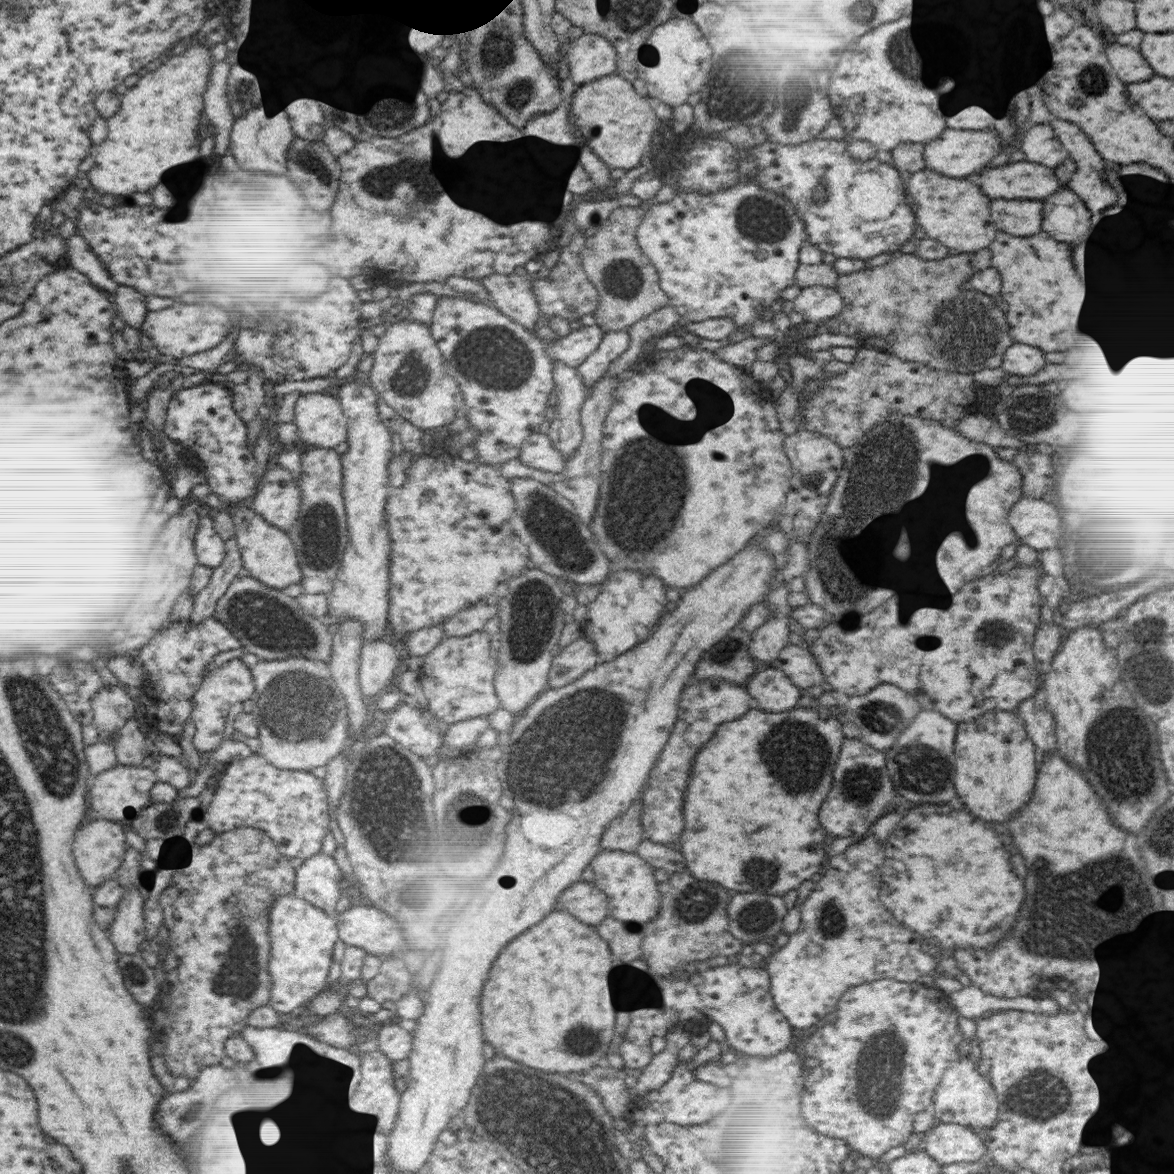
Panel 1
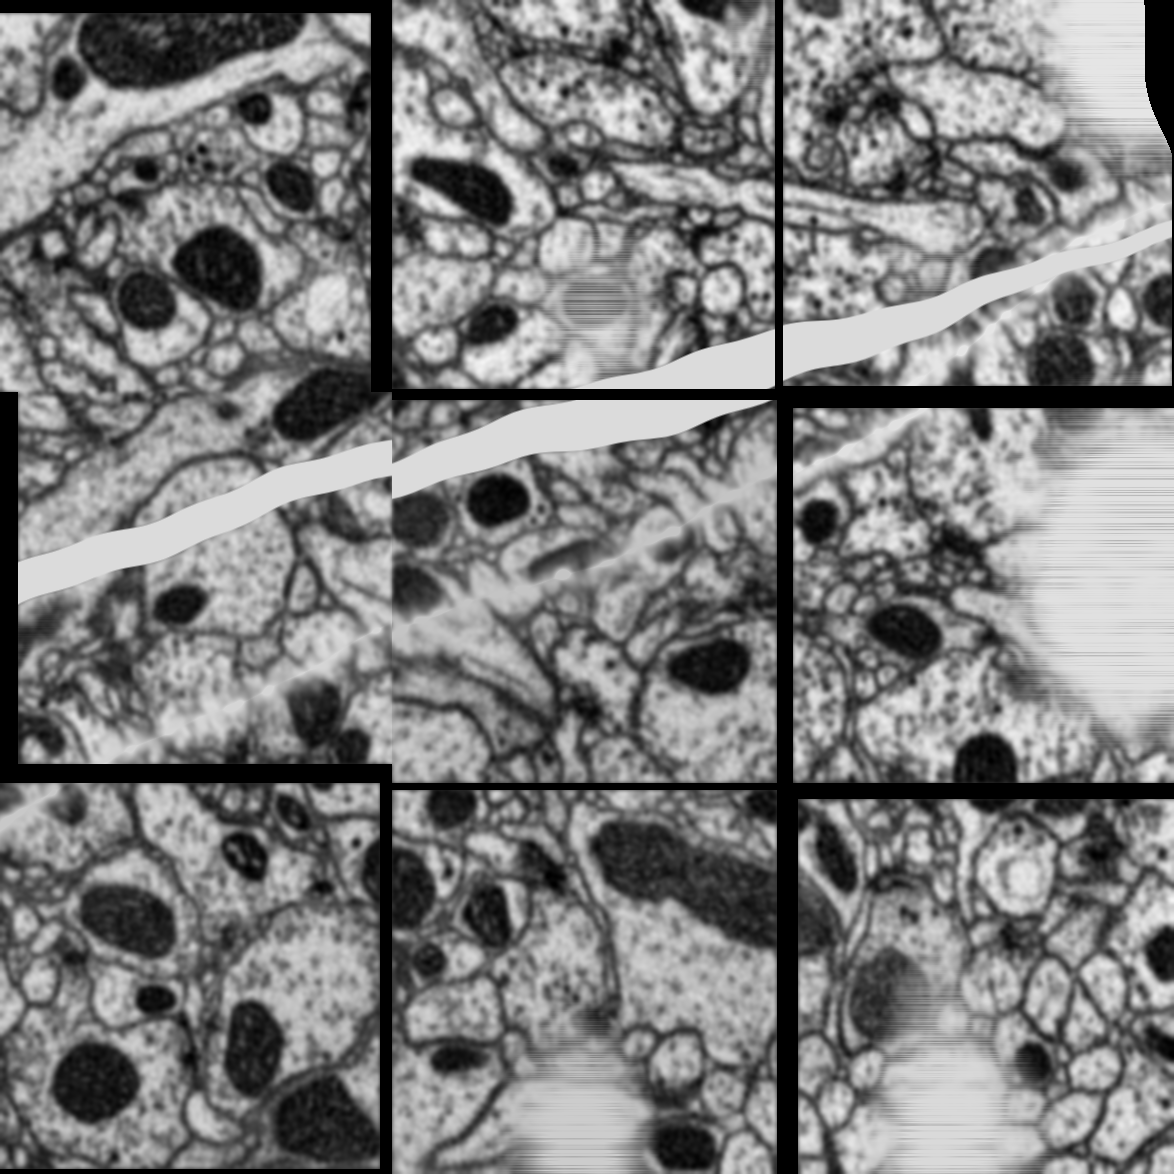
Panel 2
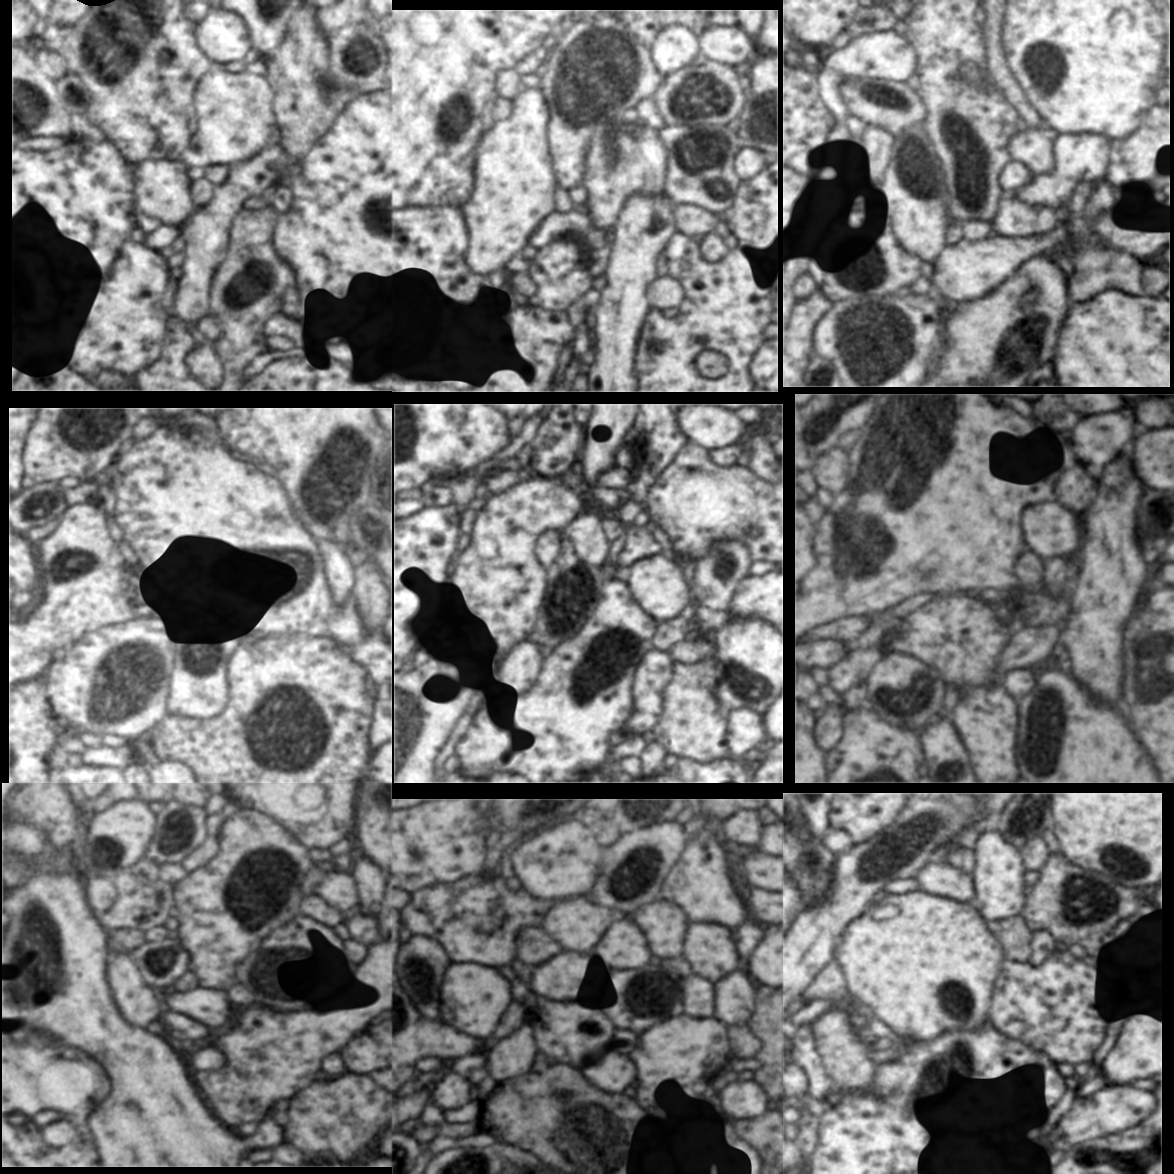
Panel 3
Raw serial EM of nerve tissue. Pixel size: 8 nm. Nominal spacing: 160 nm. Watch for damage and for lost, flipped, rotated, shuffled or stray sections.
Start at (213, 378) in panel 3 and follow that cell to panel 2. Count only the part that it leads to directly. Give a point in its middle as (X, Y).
(838, 600)

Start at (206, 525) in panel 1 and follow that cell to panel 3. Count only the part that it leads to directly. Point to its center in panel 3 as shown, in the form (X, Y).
(590, 543)

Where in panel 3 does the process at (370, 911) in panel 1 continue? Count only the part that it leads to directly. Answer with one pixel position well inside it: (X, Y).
(340, 889)

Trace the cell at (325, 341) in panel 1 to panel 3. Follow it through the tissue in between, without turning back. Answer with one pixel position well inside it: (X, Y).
(727, 305)

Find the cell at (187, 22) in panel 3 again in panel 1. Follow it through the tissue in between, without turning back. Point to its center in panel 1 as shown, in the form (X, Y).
(508, 74)

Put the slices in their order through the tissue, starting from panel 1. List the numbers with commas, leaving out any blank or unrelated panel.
1, 2, 3

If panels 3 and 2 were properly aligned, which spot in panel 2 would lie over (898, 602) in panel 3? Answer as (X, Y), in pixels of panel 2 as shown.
(595, 903)

